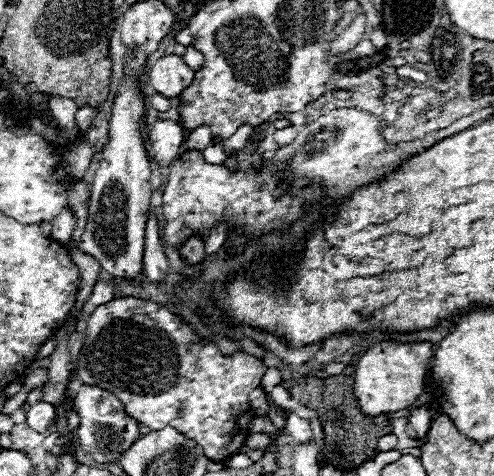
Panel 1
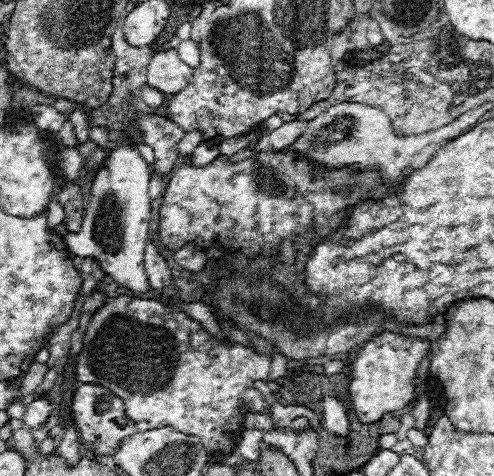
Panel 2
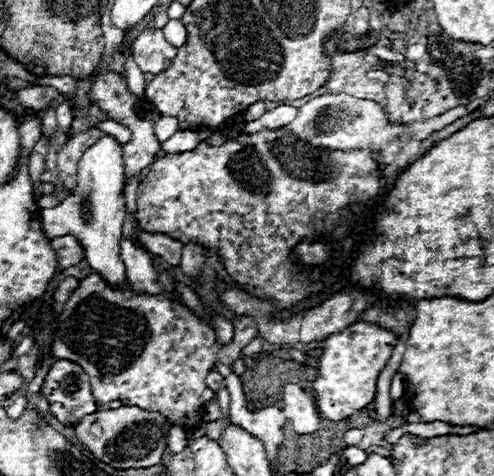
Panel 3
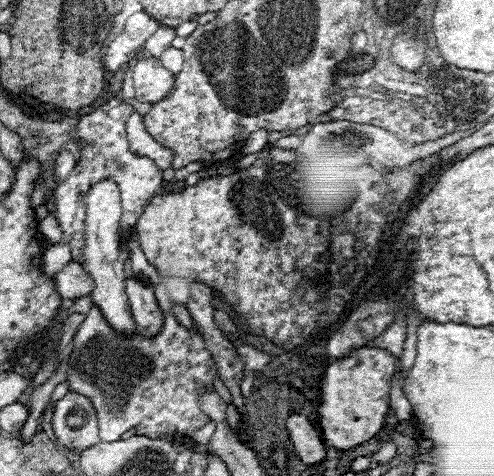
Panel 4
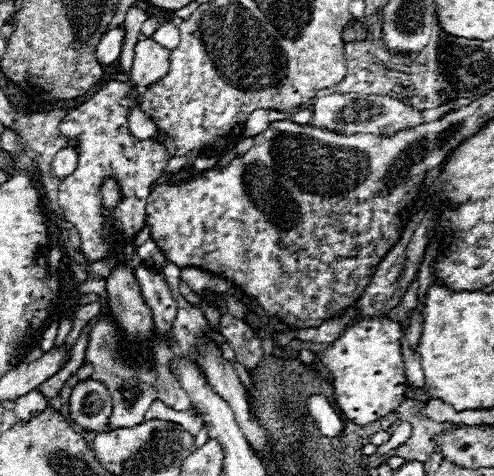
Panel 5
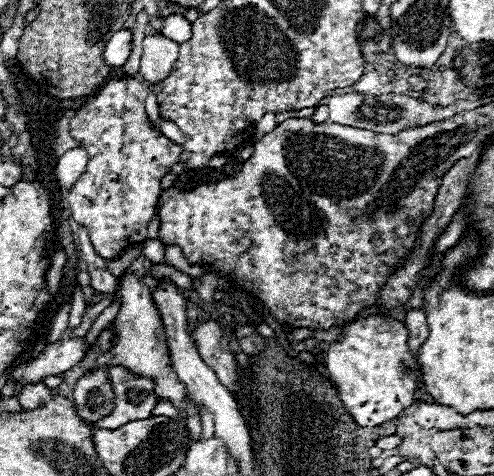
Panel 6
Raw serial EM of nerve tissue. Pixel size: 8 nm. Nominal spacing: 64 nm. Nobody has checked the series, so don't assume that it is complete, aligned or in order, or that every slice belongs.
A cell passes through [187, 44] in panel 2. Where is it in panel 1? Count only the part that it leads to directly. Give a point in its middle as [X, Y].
[194, 58]

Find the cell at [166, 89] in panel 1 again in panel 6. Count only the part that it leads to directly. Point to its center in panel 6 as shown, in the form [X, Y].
[161, 56]

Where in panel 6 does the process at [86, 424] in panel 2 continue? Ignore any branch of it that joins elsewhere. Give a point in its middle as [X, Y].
[94, 398]

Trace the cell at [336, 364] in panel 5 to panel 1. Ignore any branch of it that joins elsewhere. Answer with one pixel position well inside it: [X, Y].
[391, 377]

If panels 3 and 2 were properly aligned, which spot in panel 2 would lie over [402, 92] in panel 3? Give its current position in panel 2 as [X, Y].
[417, 95]

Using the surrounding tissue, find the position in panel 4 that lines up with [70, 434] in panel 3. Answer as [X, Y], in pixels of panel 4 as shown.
[78, 469]

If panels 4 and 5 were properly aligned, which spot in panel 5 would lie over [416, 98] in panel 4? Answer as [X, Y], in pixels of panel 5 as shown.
[416, 69]

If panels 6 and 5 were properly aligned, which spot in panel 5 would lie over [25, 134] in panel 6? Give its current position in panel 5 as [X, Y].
[14, 138]

